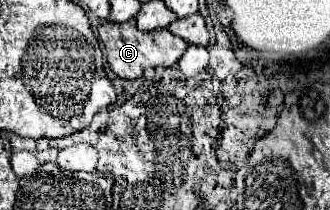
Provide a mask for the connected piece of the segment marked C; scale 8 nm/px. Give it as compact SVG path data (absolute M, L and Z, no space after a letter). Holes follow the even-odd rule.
M106 21L106 23L102 23L98 27L98 35L100 35L100 39L102 39L104 47L106 47L110 69L122 79L136 79L136 77L142 75L142 71L146 67L158 67L158 65L170 67L182 57L182 53L188 47L188 43L184 43L184 39L178 39L168 29L140 31L140 29L134 27L134 21L128 21L126 25ZM122 27L128 27L128 33L124 33Z

